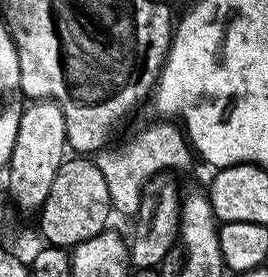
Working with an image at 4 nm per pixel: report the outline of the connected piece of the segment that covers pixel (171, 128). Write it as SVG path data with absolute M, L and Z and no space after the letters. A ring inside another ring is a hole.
M157 119L157 122L143 128L135 139L123 146L121 151L113 151L111 147L100 150L94 161L104 174L105 185L108 186L111 206L114 210L131 211L138 208L143 185L153 172L162 168L163 163L171 161L175 169L185 169L191 163L192 148L188 143L184 130L170 120Z

